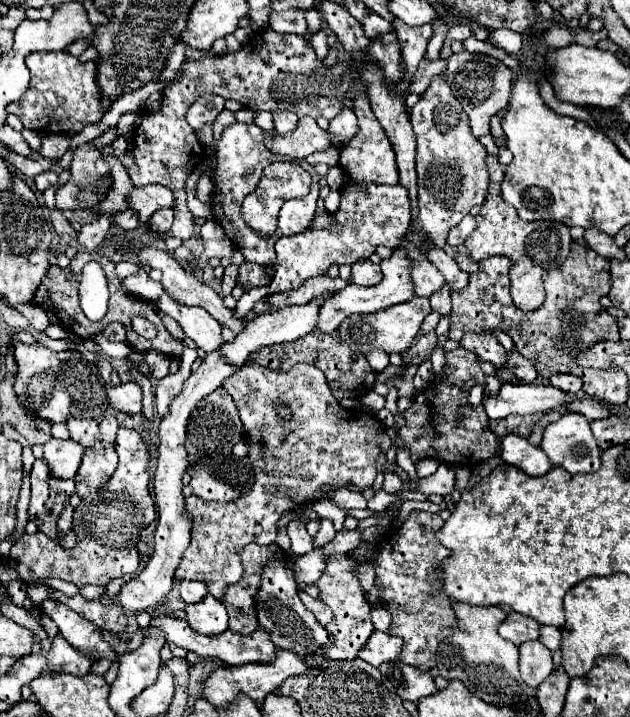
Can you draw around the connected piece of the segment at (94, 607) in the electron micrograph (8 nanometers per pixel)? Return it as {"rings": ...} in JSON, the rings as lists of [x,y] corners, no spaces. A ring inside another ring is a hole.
{"rings":[[[53,591],[51,599],[59,599],[61,603],[67,603],[75,613],[83,615],[91,623],[95,623],[99,629],[105,629],[109,633],[125,633],[127,617],[119,605],[115,605],[111,599],[95,599],[87,601],[81,595],[65,597],[61,591]]]}

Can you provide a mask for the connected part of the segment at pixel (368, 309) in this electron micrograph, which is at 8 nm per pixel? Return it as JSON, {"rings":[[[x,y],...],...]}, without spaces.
{"rings":[[[397,247],[397,251],[393,251],[393,255],[389,259],[381,261],[381,269],[383,269],[383,281],[375,287],[359,287],[349,283],[343,291],[337,291],[335,295],[331,295],[321,307],[319,307],[319,321],[315,331],[319,333],[333,333],[343,319],[347,319],[349,315],[355,313],[375,313],[381,309],[387,309],[391,305],[397,303],[405,303],[413,299],[413,285],[411,285],[411,277],[409,277],[409,269],[407,269],[407,257],[403,257],[403,247]]]}

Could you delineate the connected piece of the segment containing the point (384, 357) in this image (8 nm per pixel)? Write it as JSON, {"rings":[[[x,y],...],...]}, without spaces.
{"rings":[[[375,351],[375,353],[369,353],[369,355],[367,355],[367,361],[369,361],[369,365],[373,367],[375,373],[381,373],[381,371],[389,365],[389,355]]]}

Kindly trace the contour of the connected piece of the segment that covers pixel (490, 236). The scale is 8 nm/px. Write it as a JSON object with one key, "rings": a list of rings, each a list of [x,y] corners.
{"rings":[[[487,155],[487,169],[489,169],[489,193],[485,197],[485,203],[483,203],[479,215],[475,217],[477,229],[465,241],[465,253],[469,257],[473,257],[475,261],[483,261],[493,255],[507,255],[513,261],[513,267],[509,271],[513,303],[521,311],[535,311],[545,301],[545,289],[543,289],[541,275],[551,267],[559,267],[569,255],[569,245],[571,245],[569,227],[563,223],[557,223],[557,221],[523,221],[523,219],[519,219],[517,211],[509,203],[505,203],[501,197],[499,185],[503,181],[505,173],[503,173],[503,167],[501,167],[497,155]]]}

